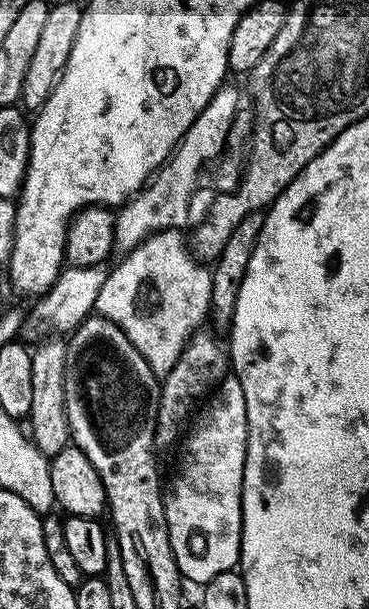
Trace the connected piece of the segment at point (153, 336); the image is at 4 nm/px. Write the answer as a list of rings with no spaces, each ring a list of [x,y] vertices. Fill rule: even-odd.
[[[160,229],[140,242],[135,249],[129,250],[126,257],[113,270],[106,274],[104,287],[96,306],[97,312],[112,323],[116,323],[132,339],[136,351],[152,366],[155,374],[165,375],[180,359],[186,342],[194,336],[202,320],[207,320],[212,299],[212,273],[203,262],[199,261],[188,248],[185,236],[181,237],[178,229]]]

